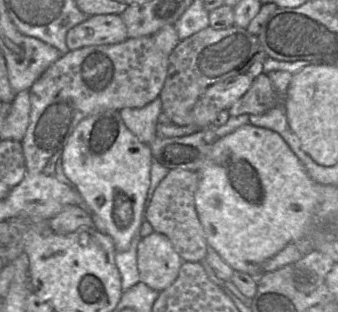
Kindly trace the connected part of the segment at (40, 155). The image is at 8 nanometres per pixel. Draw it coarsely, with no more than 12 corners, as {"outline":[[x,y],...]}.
{"outline":[[152,35],[69,51],[30,88],[27,172],[77,124],[141,108],[169,55]]}

